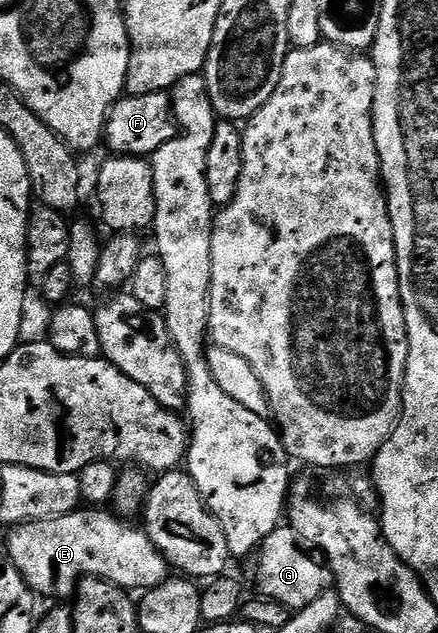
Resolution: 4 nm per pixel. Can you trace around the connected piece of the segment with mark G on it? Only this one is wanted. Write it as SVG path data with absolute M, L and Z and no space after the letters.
M276 527L257 550L259 562L255 565L255 585L259 588L258 596L275 601L290 611L301 610L313 603L313 599L317 599L329 588L333 578L330 568L318 556L315 558L310 555L315 556L304 548L292 529Z

